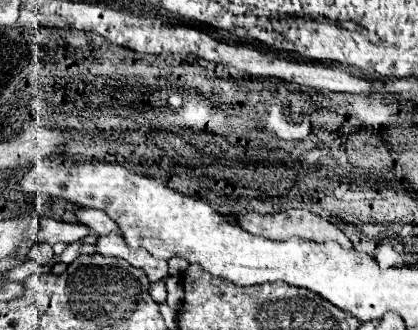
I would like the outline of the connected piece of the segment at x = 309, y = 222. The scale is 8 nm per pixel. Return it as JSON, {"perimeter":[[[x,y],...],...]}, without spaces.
{"perimeter":[[[286,210],[280,214],[256,214],[242,212],[236,222],[250,234],[270,238],[270,240],[286,240],[290,236],[298,236],[310,242],[334,240],[342,248],[352,248],[352,240],[332,222],[324,220],[310,210]]]}

